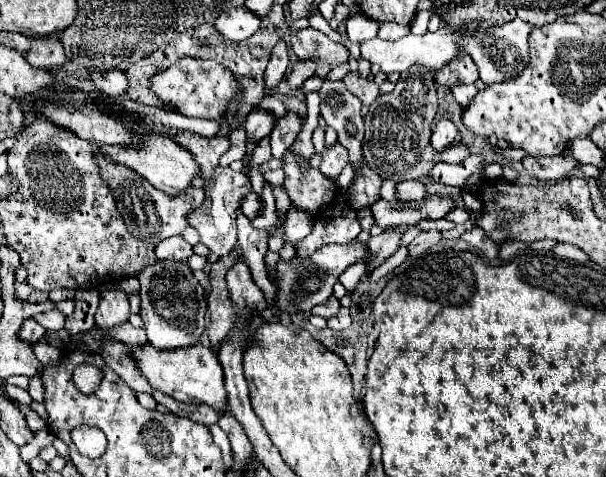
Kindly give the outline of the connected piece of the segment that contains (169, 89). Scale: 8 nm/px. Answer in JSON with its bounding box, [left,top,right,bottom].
[151,57,241,137]

